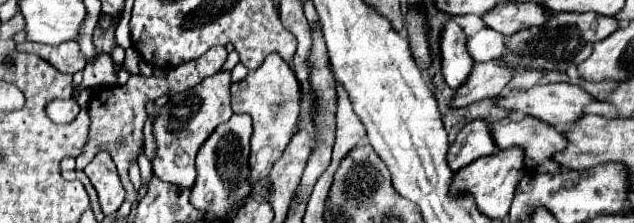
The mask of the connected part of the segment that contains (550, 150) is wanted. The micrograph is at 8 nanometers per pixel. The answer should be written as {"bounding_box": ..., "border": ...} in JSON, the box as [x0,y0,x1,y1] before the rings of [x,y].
{"bounding_box":[491,115,569,173],"border":[[[525,115],[521,121],[507,121],[507,123],[499,121],[499,123],[493,123],[491,131],[493,131],[493,139],[495,139],[499,149],[507,149],[507,147],[513,147],[513,145],[523,147],[525,165],[527,165],[529,171],[539,171],[539,173],[559,173],[561,171],[561,165],[553,159],[553,155],[563,151],[569,141],[567,141],[565,133],[557,131],[549,123],[545,123],[545,121],[537,119],[537,117]]]}

